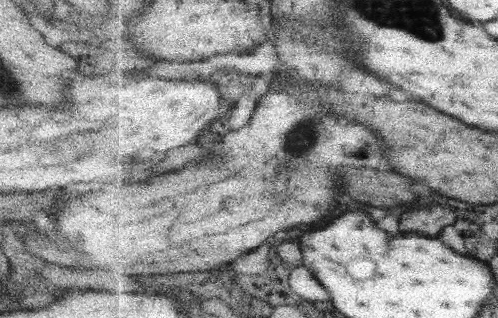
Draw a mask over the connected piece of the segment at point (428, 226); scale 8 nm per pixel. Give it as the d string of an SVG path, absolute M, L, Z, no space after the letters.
M433 205L408 211L401 217L401 231L404 233L419 233L431 238L440 238L446 226L454 225L459 220L459 213L449 205Z

